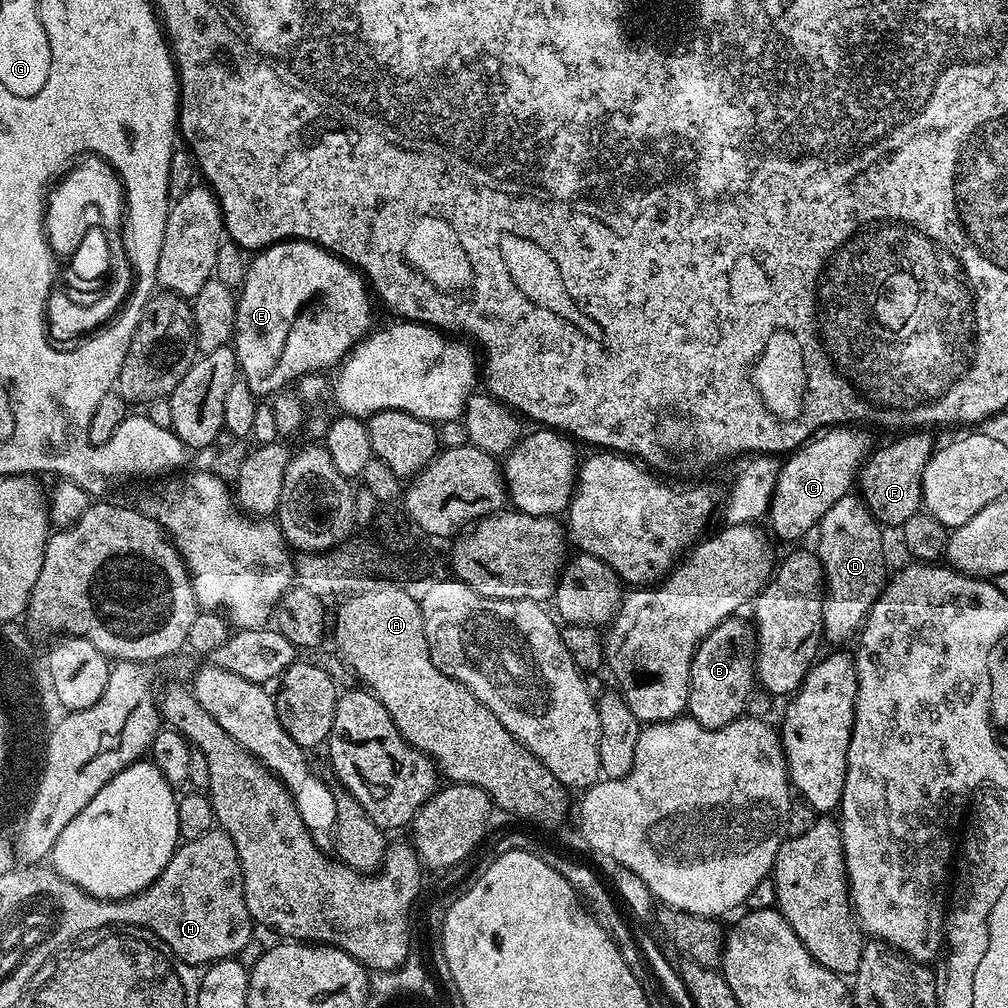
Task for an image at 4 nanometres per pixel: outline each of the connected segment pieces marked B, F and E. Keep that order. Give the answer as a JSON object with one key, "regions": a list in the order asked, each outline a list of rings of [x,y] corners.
{"regions":[[[[739,615],[729,616],[727,620],[714,626],[710,634],[696,648],[696,654],[692,659],[692,673],[690,674],[690,690],[688,691],[687,715],[697,720],[707,728],[721,728],[730,722],[741,719],[752,700],[752,691],[757,691],[756,678],[756,629],[751,623],[740,620]]],[[[928,430],[905,431],[897,435],[900,436],[897,440],[882,445],[880,449],[877,447],[864,461],[858,473],[858,492],[881,526],[888,527],[889,524],[893,530],[899,529],[906,522],[906,518],[921,511],[922,474],[934,451],[932,434]]],[[[281,240],[259,249],[253,256],[256,257],[253,260],[251,257],[244,281],[238,288],[230,346],[236,351],[239,375],[248,383],[252,393],[258,398],[268,398],[281,391],[287,380],[295,381],[297,376],[320,372],[324,368],[335,369],[373,327],[374,300],[361,273],[342,257],[309,240]]]]}

